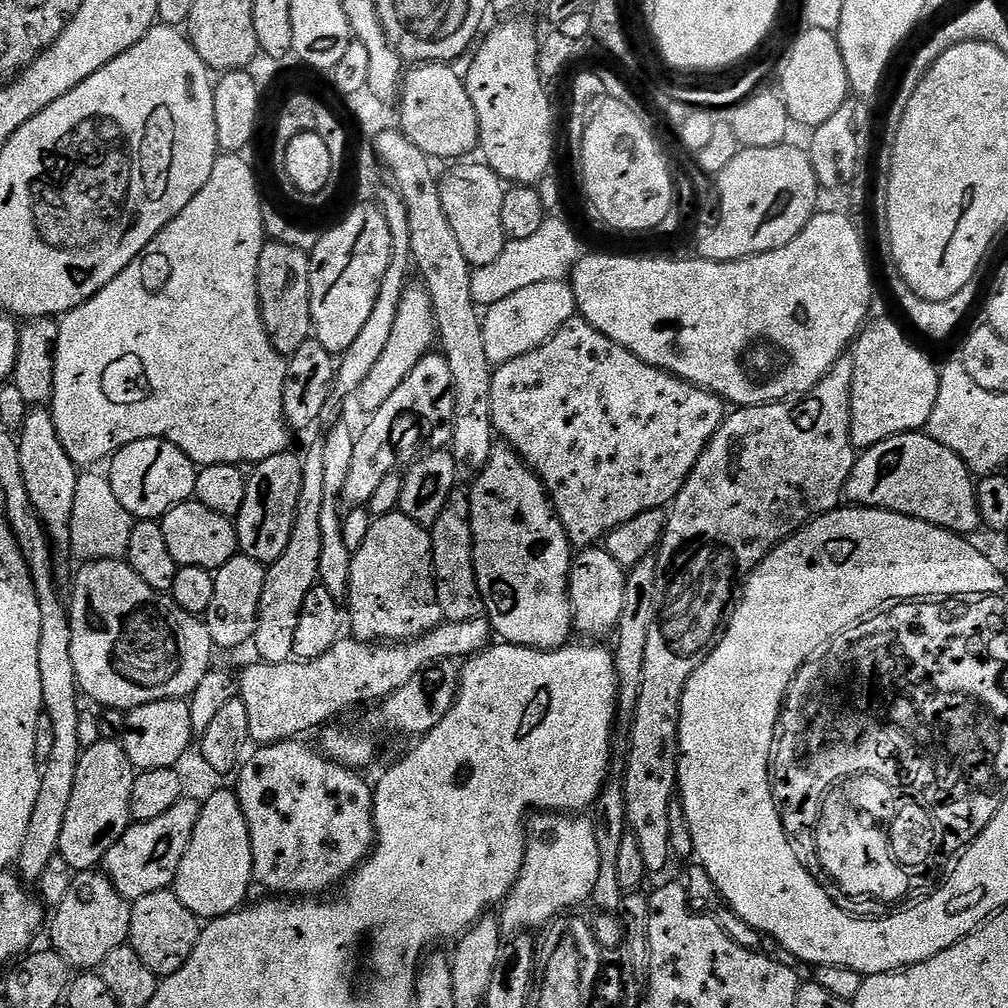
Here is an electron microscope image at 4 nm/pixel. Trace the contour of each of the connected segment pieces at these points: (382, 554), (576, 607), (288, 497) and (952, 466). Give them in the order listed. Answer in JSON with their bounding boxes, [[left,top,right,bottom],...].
[[346,510,444,642],[568,546,626,638],[235,451,303,566],[846,431,982,538]]

